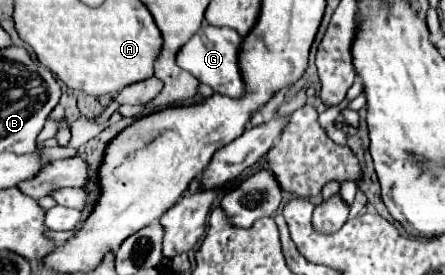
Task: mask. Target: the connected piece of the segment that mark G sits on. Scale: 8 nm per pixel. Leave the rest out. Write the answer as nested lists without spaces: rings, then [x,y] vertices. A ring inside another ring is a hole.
[[[202,25],[202,29],[178,51],[178,65],[186,71],[190,71],[200,83],[210,85],[216,93],[228,95],[234,99],[240,99],[246,93],[246,85],[240,73],[238,65],[238,53],[242,47],[242,37],[234,29],[226,27],[212,27],[212,25]]]

